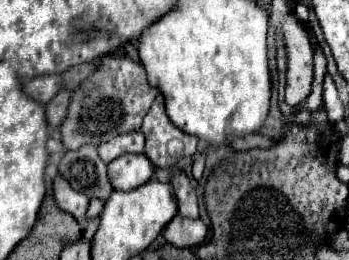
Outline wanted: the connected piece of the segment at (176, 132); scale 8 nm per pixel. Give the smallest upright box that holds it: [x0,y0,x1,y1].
[141,95,197,169]

